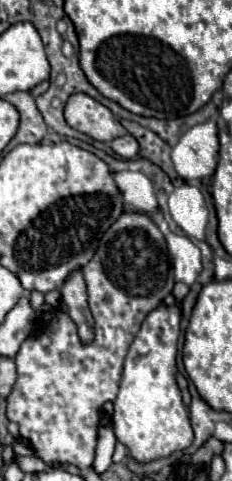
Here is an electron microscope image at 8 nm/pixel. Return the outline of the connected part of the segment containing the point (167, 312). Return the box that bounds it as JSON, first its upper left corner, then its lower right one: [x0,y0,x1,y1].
[113,305,193,461]

